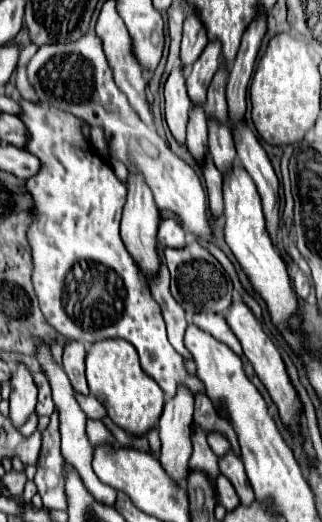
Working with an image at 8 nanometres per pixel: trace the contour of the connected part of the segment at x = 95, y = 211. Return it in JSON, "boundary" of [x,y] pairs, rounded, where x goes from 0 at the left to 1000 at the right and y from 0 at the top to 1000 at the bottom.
{"boundary":[[[56,188],[56,199],[68,211],[56,226],[87,249],[87,276],[75,284],[124,307],[124,326],[81,345],[81,364],[106,383],[99,429],[87,433],[87,471],[99,479],[99,544],[137,609],[211,651],[248,651],[261,659],[323,648],[398,651],[435,682],[435,701],[453,716],[472,716],[509,759],[540,759],[553,736],[578,736],[596,755],[634,751],[621,728],[571,709],[571,686],[522,655],[509,609],[441,609],[441,559],[422,559],[422,529],[404,529],[404,487],[373,450],[391,352],[360,341],[342,310],[311,299],[255,257],[255,241],[267,234],[255,226],[217,222],[211,215],[174,211],[130,192],[106,199]]]}

